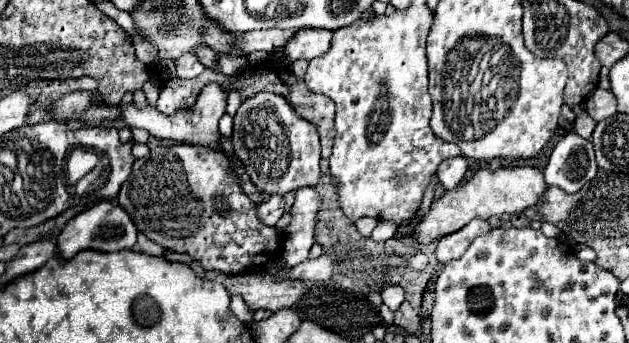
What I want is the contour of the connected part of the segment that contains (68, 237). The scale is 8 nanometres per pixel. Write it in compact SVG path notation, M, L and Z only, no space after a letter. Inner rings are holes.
M99 202L83 212L79 212L75 218L71 218L61 234L57 236L57 254L59 258L73 258L81 250L97 250L97 252L115 252L115 250L131 250L137 242L137 228L129 214L113 204L113 202Z

